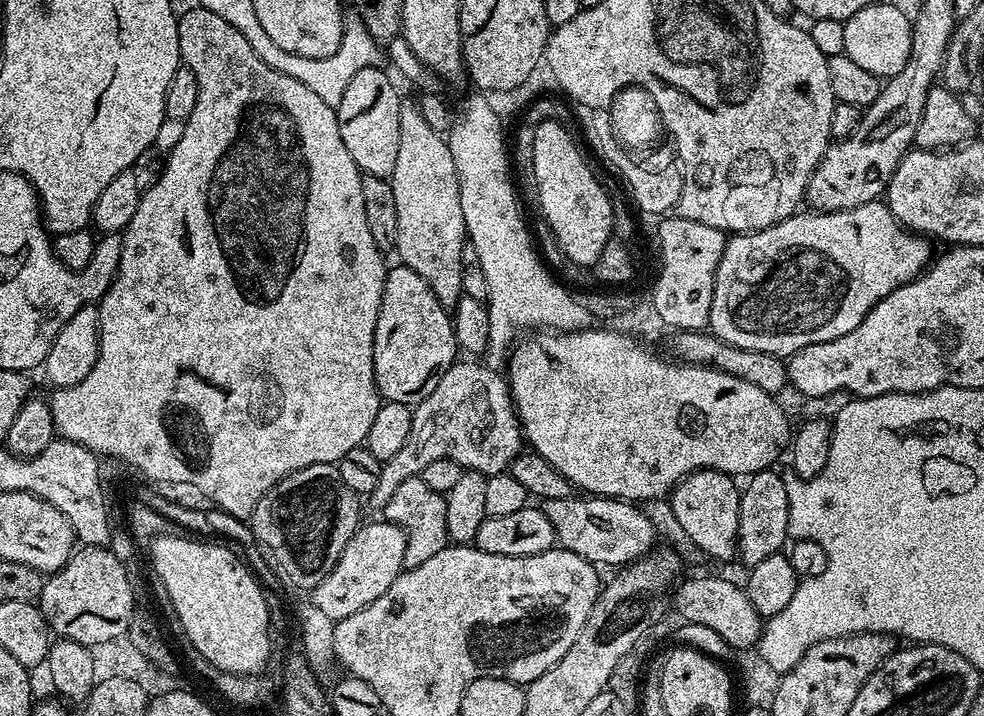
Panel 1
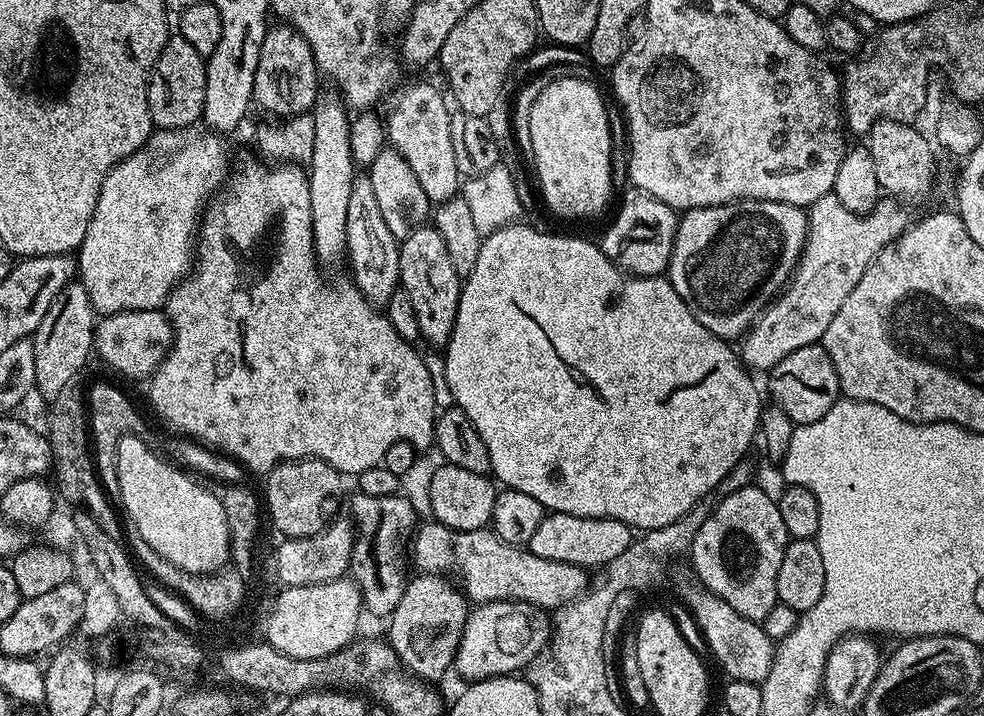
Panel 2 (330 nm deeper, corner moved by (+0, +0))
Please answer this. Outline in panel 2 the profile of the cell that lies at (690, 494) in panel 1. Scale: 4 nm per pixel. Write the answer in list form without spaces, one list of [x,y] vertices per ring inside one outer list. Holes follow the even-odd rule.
[[[749,486],[730,494],[694,538],[690,549],[692,568],[701,585],[709,588],[722,602],[734,606],[738,614],[763,622],[774,610],[778,594],[778,570],[782,554],[790,539],[782,523],[780,505],[757,486]]]

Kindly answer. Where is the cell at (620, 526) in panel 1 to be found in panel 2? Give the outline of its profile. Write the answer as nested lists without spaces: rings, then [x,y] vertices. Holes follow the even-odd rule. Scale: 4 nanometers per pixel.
[[[695,586],[682,597],[683,603],[691,609],[694,622],[699,626],[707,651],[720,663],[728,680],[741,680],[751,684],[763,684],[766,674],[776,657],[776,644],[766,634],[763,623],[746,618],[727,602],[722,602],[709,588]]]

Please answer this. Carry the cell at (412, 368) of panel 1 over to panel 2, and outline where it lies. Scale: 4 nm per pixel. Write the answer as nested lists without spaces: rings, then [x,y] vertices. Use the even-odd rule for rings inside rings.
[[[425,226],[414,230],[407,238],[399,241],[400,245],[400,288],[414,305],[414,315],[418,318],[420,340],[433,344],[437,350],[447,345],[454,330],[454,318],[458,314],[458,302],[462,278],[446,254],[446,242],[434,226]]]

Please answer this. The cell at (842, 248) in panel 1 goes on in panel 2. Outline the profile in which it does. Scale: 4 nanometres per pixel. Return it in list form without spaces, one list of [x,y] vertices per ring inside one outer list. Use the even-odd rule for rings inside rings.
[[[736,200],[733,204],[689,208],[679,217],[666,276],[706,330],[715,336],[740,338],[792,279],[807,237],[807,211],[782,202]]]

